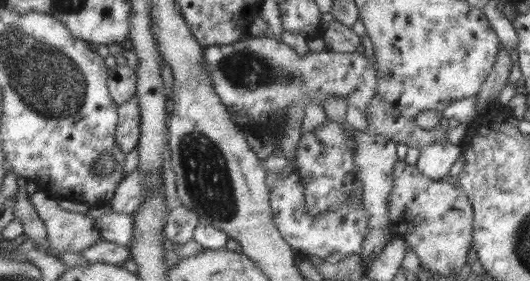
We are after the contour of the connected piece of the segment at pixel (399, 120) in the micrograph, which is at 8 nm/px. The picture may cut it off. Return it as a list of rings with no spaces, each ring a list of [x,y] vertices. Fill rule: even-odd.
[[[379,93],[375,94],[368,104],[366,120],[371,130],[377,134],[393,142],[407,144],[409,147],[420,149],[421,146],[435,141],[447,141],[447,119],[440,120],[439,129],[425,130],[419,127],[415,120],[408,119],[399,111],[395,111],[391,104],[379,96]]]

